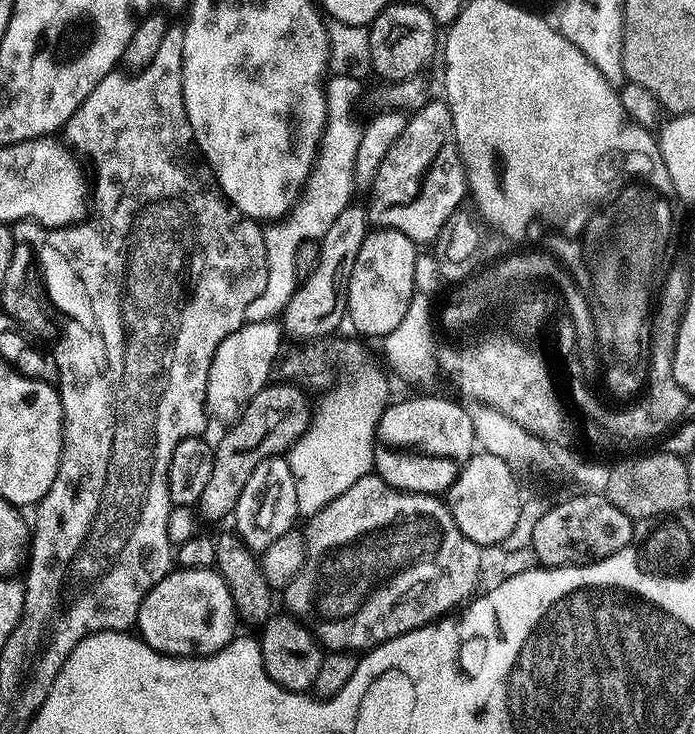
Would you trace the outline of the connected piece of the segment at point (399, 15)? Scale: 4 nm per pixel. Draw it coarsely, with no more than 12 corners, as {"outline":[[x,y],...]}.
{"outline":[[389,2],[368,28],[371,71],[419,77],[438,25],[414,2]]}

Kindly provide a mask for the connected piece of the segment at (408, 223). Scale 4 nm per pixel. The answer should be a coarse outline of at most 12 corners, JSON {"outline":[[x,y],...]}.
{"outline":[[455,139],[427,163],[418,194],[377,229],[431,245],[466,200]]}

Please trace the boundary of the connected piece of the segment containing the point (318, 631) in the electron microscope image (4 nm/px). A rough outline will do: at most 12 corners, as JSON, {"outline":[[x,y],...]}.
{"outline":[[358,478],[307,521],[284,604],[359,653],[473,599],[481,545]]}

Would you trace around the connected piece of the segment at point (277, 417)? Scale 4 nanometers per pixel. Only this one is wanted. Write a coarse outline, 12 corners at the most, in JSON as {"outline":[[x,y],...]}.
{"outline":[[269,383],[214,448],[198,516],[224,520],[263,459],[308,428],[310,400]]}

